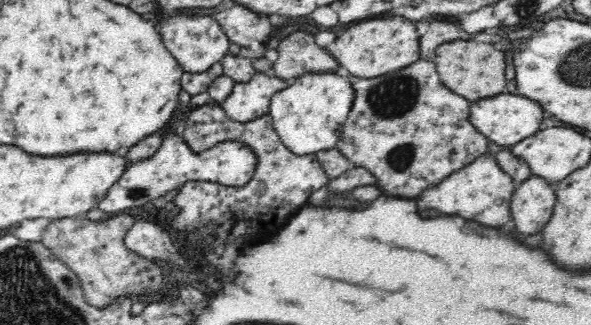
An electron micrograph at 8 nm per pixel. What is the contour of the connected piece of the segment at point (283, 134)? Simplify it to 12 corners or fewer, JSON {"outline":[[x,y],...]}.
{"outline":[[307,72],[273,94],[289,152],[336,146],[355,99],[345,72]]}

